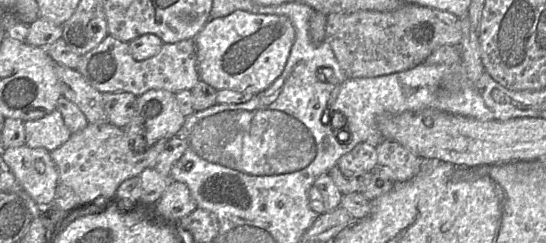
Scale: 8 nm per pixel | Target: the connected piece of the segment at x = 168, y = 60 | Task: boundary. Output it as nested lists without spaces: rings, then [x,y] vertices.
[[[108,34],[96,47],[81,56],[76,70],[100,92],[130,92],[135,96],[151,89],[164,89],[173,93],[191,90],[201,81],[196,46],[192,39],[163,43],[157,54],[137,61],[130,52],[128,42]]]

